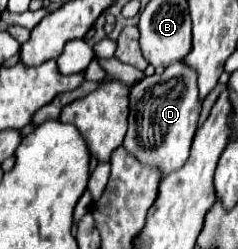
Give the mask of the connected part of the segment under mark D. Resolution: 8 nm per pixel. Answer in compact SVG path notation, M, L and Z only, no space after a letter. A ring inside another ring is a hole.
M182 63L168 65L162 73L154 73L152 77L142 79L130 89L130 117L128 117L128 133L124 139L124 149L134 153L136 159L144 165L156 165L162 175L168 175L174 169L180 169L190 153L192 137L198 127L202 103L198 101L198 73Z

